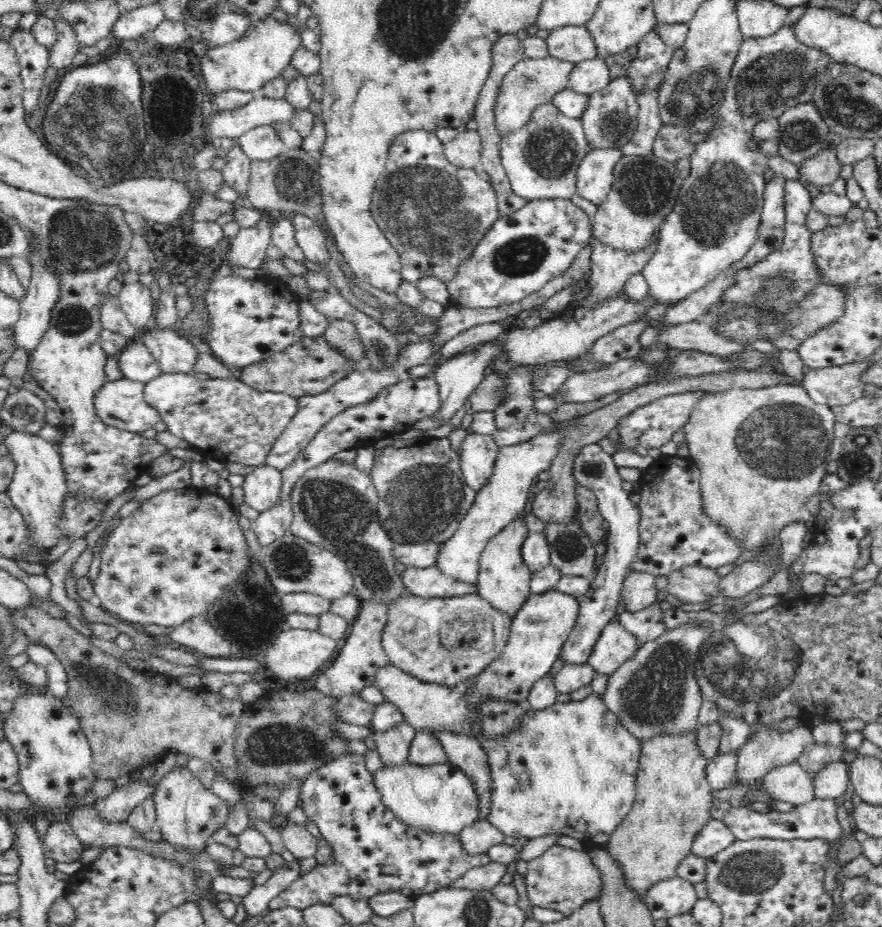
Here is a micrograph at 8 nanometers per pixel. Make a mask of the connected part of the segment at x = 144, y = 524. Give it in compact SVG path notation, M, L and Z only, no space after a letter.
M206 487L169 488L143 501L121 519L105 540L99 575L93 582L95 601L118 620L127 623L182 626L190 618L208 613L216 602L234 596L252 558L248 550L244 529L240 527L229 499L208 491Z

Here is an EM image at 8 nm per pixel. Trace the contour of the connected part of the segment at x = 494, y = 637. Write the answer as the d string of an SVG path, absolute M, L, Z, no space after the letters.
M477 593L450 598L418 597L412 594L400 597L388 607L388 622L382 630L382 648L392 665L420 680L454 687L464 679L478 676L506 648L513 619L494 609Z

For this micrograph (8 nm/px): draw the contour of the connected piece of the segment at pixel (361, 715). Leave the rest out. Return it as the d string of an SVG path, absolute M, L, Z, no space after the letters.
M344 695L336 698L334 709L342 722L370 728L374 720L376 704L366 702L360 695Z

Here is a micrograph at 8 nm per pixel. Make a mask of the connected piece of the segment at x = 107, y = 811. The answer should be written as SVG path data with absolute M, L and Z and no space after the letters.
M147 780L130 781L116 787L110 796L98 800L93 805L100 817L107 822L127 821L130 812L142 805L148 798L153 798L156 786Z

